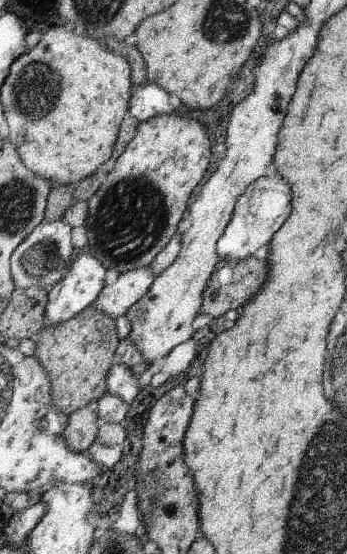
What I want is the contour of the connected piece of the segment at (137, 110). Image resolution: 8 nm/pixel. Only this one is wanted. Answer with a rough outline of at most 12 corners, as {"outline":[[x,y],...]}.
{"outline":[[157,81],[134,85],[131,114],[141,122],[173,113]]}

